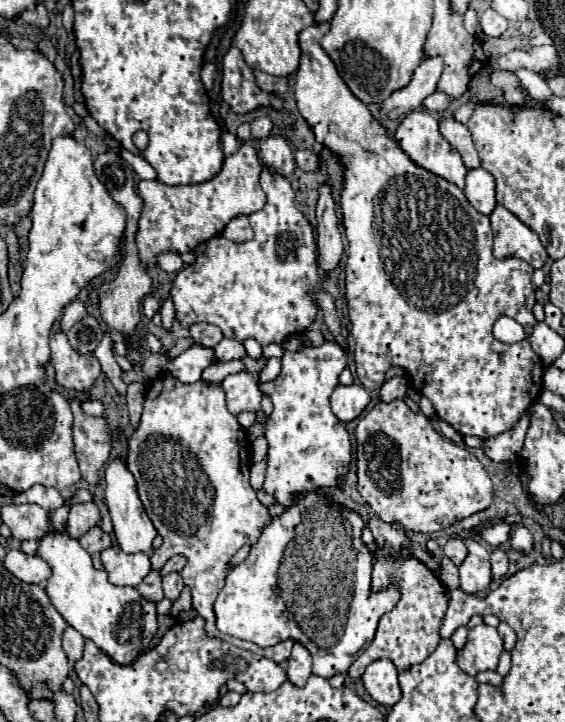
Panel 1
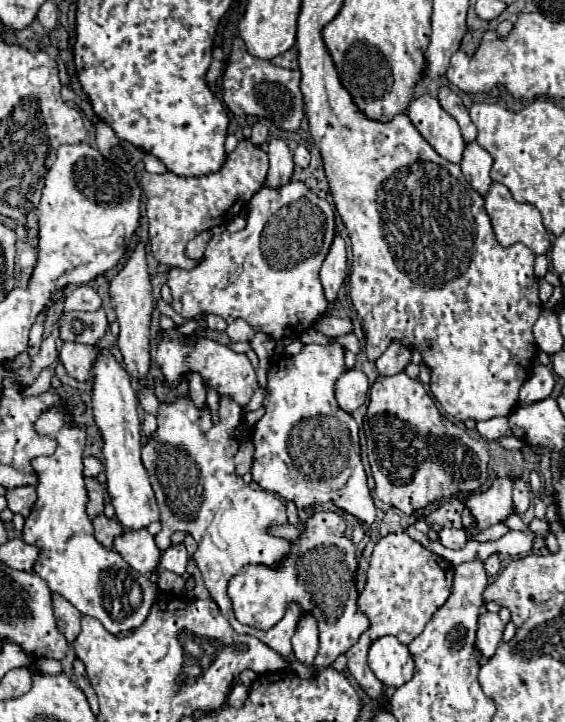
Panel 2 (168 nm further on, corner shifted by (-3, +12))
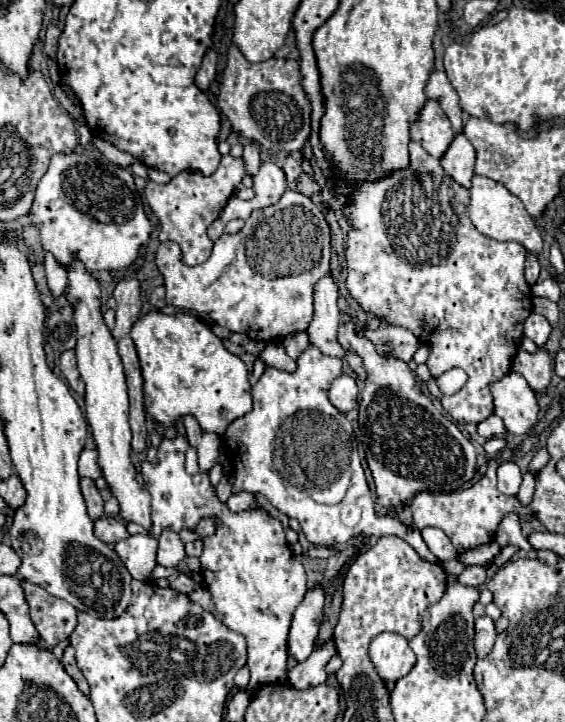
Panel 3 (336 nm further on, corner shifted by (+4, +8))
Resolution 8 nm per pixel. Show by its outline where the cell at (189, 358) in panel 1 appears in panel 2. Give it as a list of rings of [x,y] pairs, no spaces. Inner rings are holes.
[[[188,374],[188,386],[190,386],[190,398],[196,408],[206,406],[206,390],[202,384],[202,378],[198,374]]]

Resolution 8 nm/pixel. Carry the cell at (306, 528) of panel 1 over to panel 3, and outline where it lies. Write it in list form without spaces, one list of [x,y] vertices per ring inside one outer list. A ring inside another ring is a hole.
[[[327,640],[321,646],[317,646],[305,662],[299,662],[294,668],[287,670],[287,681],[290,682],[290,686],[297,690],[305,690],[305,688],[323,684],[327,678],[327,672],[323,672],[323,670],[327,666],[329,658],[335,654],[337,654],[337,650],[335,650],[333,640]]]

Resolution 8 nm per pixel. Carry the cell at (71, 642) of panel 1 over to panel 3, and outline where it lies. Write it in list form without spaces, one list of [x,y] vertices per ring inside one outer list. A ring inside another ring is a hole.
[[[21,580],[21,584],[27,596],[27,602],[31,606],[31,618],[41,638],[49,646],[55,646],[61,640],[69,638],[77,624],[77,610],[69,602],[47,594],[43,588],[31,582]]]

